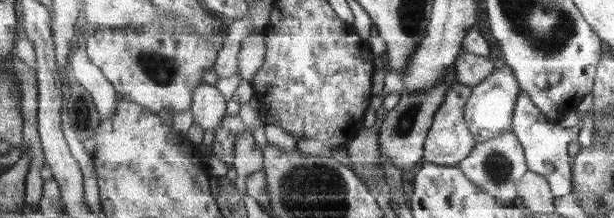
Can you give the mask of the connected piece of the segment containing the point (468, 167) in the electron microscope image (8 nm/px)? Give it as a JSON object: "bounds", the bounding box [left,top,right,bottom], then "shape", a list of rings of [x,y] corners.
{"bounds":[458,131,528,202],"shape":[[[512,131],[502,133],[500,137],[485,142],[478,142],[474,151],[458,165],[482,191],[492,195],[494,199],[502,199],[503,202],[511,202],[516,193],[516,183],[520,181],[522,174],[528,169],[525,163],[525,154],[519,141],[512,135]]]}

